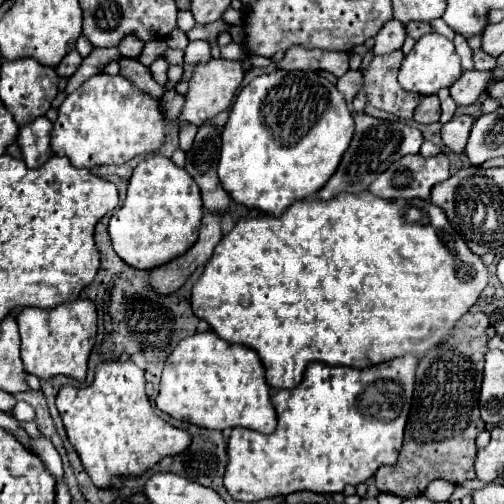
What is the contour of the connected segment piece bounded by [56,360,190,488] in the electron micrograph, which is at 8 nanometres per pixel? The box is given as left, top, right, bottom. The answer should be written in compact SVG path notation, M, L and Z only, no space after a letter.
M132 360L100 362L94 382L86 388L64 386L56 396L66 434L88 476L98 488L108 488L112 476L138 476L160 458L180 454L190 444L186 430L174 428L152 410L144 392L144 370Z

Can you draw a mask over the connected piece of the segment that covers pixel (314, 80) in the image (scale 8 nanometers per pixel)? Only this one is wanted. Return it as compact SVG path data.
M270 72L254 78L238 94L230 118L222 132L222 152L218 176L222 188L232 196L234 202L246 208L258 208L272 216L282 216L296 200L310 198L316 194L336 172L348 144L354 136L354 116L346 106L344 96L336 84L328 82L320 72Z

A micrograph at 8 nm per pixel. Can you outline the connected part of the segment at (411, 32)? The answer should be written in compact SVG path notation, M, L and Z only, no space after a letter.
M408 22L408 24L406 24L406 32L408 32L408 36L412 36L414 40L418 40L420 36L432 32L432 28L430 28L430 24L426 24L426 22Z

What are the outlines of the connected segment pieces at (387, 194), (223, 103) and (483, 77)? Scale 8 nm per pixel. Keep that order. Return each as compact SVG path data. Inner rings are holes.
M414 154L390 164L390 168L382 172L368 190L380 198L428 200L430 190L448 176L450 172L446 154L438 154L434 158L422 158L420 154Z
M210 58L208 62L198 64L194 68L192 78L190 78L190 88L188 88L188 94L186 94L186 104L182 108L180 118L176 120L176 126L180 126L180 122L184 122L184 120L190 122L190 124L194 124L194 126L200 126L202 122L214 118L216 114L220 114L222 110L226 110L232 104L236 90L240 88L244 74L246 74L246 70L244 70L242 60Z
M466 70L462 76L450 86L450 94L458 106L470 106L474 104L480 94L486 90L488 82L492 78L492 72L478 72L478 70Z

